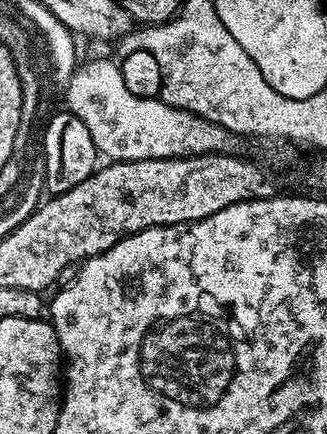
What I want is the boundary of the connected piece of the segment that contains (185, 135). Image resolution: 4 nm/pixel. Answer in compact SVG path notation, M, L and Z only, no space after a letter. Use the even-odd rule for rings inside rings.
M94 56L91 57L91 62L86 62L83 66L81 63L70 76L70 83L68 83L64 89L66 102L70 105L67 106L69 113L74 114L80 120L84 120L84 128L88 128L88 136L92 136L92 144L96 144L99 155L101 155L103 159L109 160L110 162L131 162L132 160L152 160L153 158L185 158L192 154L233 154L239 149L237 147L238 142L240 142L239 135L224 129L223 126L217 126L214 122L204 120L200 116L196 116L187 110L172 108L167 102L162 101L160 97L141 98L140 96L132 96L132 92L128 92L128 88L124 84L121 65L119 65L117 61L109 62L107 58L106 56Z

